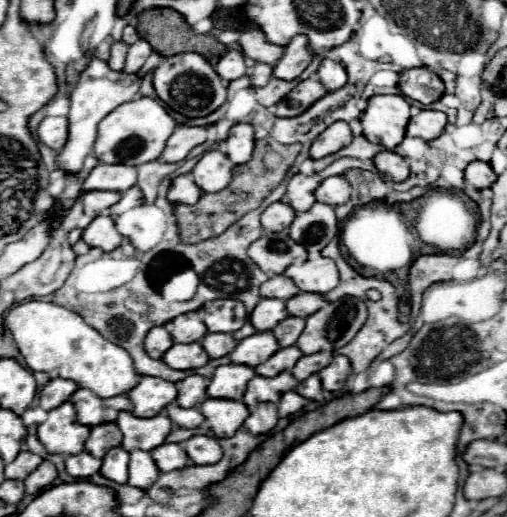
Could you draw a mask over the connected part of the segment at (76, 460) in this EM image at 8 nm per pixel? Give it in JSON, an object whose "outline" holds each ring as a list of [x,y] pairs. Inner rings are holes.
{"outline":[[[88,451],[78,453],[78,455],[68,455],[66,459],[66,471],[74,477],[74,479],[88,479],[94,473],[100,471],[102,459],[96,459],[94,455],[88,455]]]}

